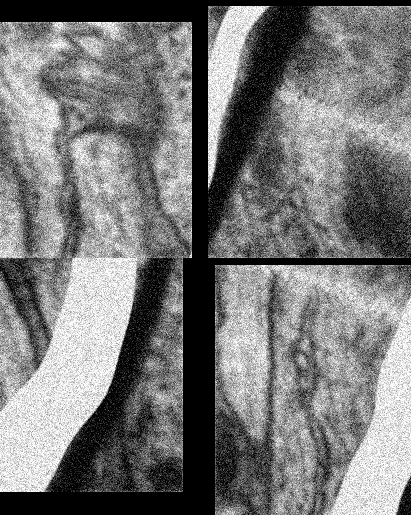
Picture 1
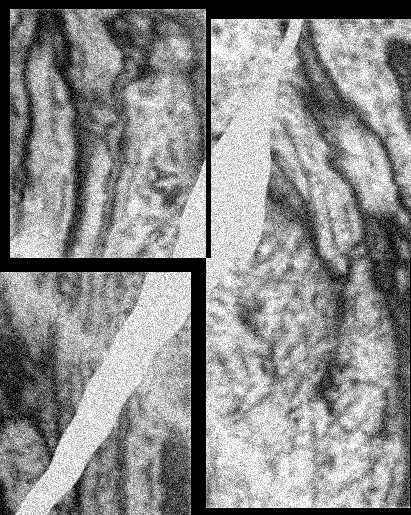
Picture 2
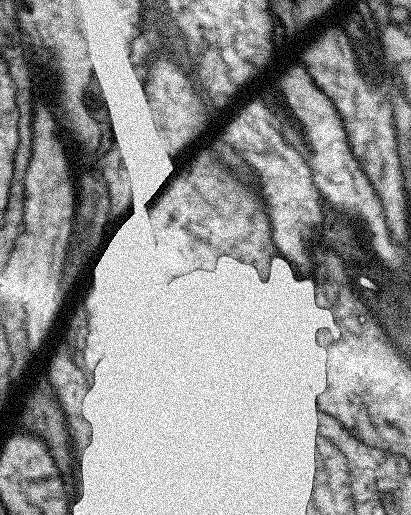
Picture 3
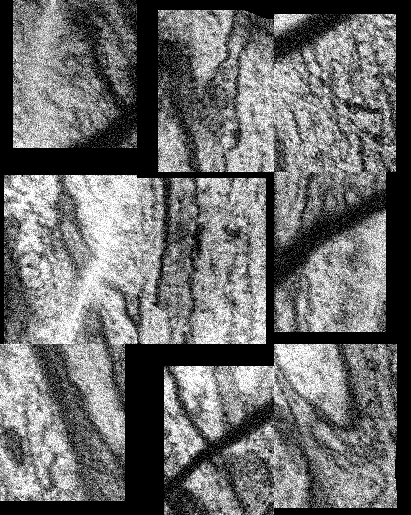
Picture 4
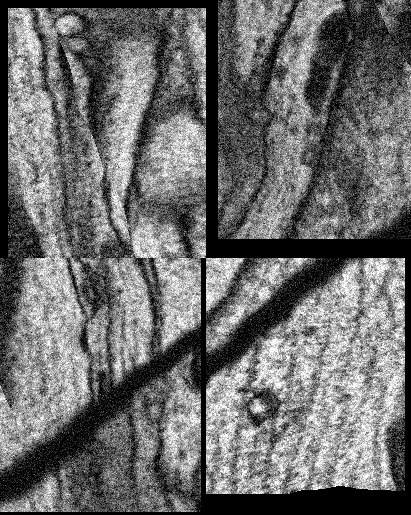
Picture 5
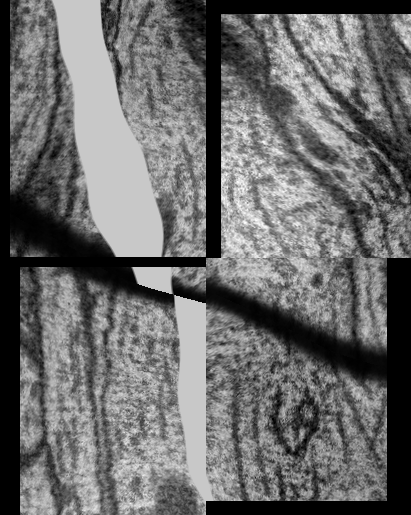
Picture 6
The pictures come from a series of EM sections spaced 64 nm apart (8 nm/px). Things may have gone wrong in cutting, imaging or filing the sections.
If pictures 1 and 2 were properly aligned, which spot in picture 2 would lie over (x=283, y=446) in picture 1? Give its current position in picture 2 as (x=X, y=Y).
(x=65, y=363)

